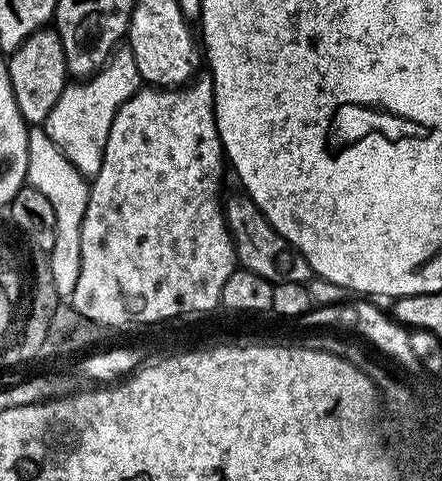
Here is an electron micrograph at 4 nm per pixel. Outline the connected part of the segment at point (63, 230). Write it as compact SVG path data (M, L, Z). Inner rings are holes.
M31 126L29 132L26 183L40 189L40 193L52 201L52 210L56 213L56 245L49 252L48 258L56 293L60 297L68 297L76 289L76 277L80 277L80 229L88 209L90 183L87 176L80 174L72 161L60 153L52 137L48 137L45 126Z

